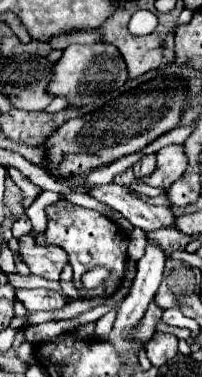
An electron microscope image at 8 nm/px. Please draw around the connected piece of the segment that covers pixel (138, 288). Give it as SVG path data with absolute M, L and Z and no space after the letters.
M147 244L145 256L137 262L137 276L133 280L133 288L131 288L129 296L121 302L121 306L117 310L117 318L115 318L113 330L109 334L109 342L113 342L113 346L115 346L115 350L119 354L135 352L139 356L139 352L143 350L143 342L131 340L131 334L139 326L139 322L143 320L143 314L145 314L149 302L155 298L155 292L157 292L157 288L159 288L159 284L163 280L163 268L165 268L165 254L163 254L163 250L159 246L155 246L155 244Z

